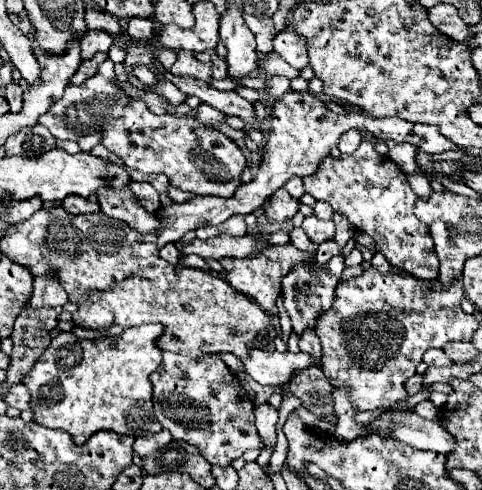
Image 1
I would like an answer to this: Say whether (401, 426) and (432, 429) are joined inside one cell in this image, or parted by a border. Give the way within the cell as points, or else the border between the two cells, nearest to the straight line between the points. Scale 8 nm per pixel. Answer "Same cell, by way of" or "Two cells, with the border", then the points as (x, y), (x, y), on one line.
Same cell, by way of (415, 424)

